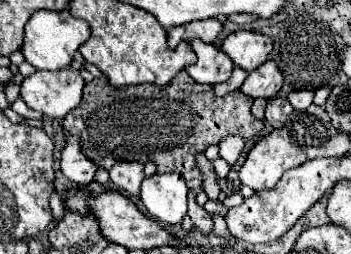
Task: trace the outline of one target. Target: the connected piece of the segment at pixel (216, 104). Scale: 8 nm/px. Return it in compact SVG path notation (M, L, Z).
M183 70L167 86L139 84L109 88L105 76L95 78L85 84L81 104L61 120L61 126L67 136L81 140L83 154L99 168L111 170L117 162L155 162L159 174L179 172L189 188L199 190L203 174L197 168L195 156L219 144L225 136L249 140L265 124L251 114L251 100L241 90L217 98L209 84L197 84Z

